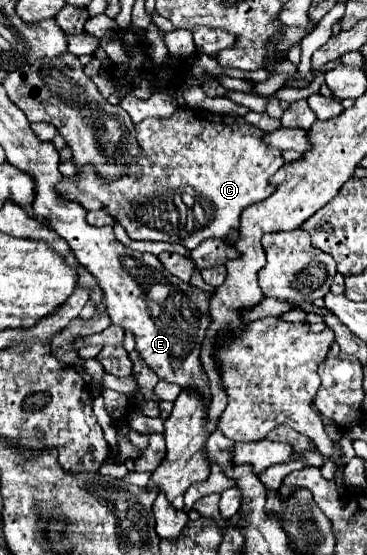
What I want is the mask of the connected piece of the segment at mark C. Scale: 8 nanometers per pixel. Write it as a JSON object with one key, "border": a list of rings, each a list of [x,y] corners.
{"border":[[[181,106],[181,108],[175,110],[175,114],[173,114],[171,118],[167,118],[167,120],[161,120],[161,118],[147,118],[147,120],[143,120],[141,124],[137,124],[135,130],[137,130],[139,146],[143,148],[143,156],[135,162],[135,166],[129,166],[129,170],[127,170],[119,180],[107,184],[107,182],[103,182],[103,180],[91,170],[91,166],[85,166],[85,168],[77,174],[77,180],[67,180],[67,178],[63,178],[63,182],[59,184],[59,192],[61,192],[65,198],[71,198],[73,202],[81,202],[81,206],[85,206],[87,210],[101,210],[101,204],[103,204],[103,208],[105,208],[117,222],[123,224],[123,228],[127,230],[129,238],[133,238],[133,240],[163,240],[163,242],[181,244],[181,246],[185,246],[187,250],[193,250],[195,246],[199,246],[199,244],[201,244],[203,240],[207,240],[207,238],[221,238],[221,240],[225,240],[225,238],[235,238],[235,234],[239,234],[239,214],[241,214],[247,206],[251,206],[251,204],[255,204],[255,202],[261,202],[261,200],[265,200],[267,196],[273,194],[273,186],[269,186],[269,178],[285,164],[279,150],[273,150],[273,148],[269,148],[269,146],[265,146],[265,144],[261,142],[263,132],[261,132],[259,128],[247,124],[241,116],[233,116],[233,118],[231,118],[231,116],[221,116],[221,114],[205,114],[205,110],[191,110],[191,108],[183,108],[183,106]]]}

